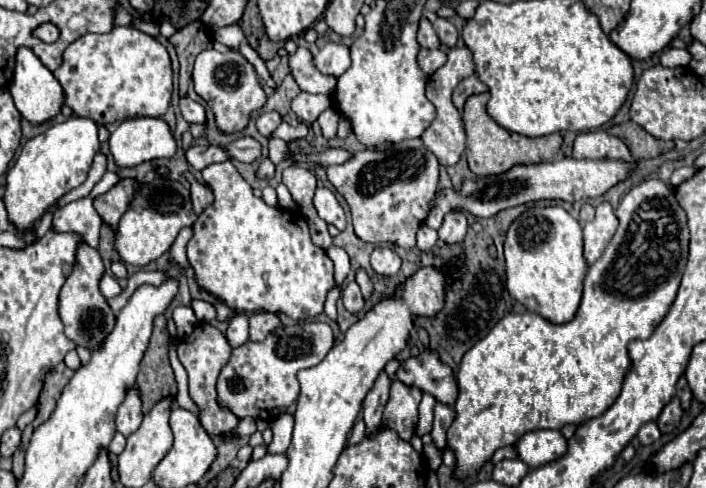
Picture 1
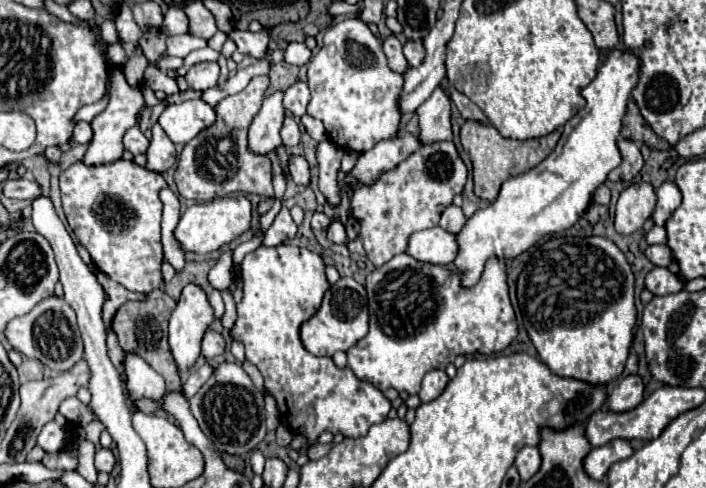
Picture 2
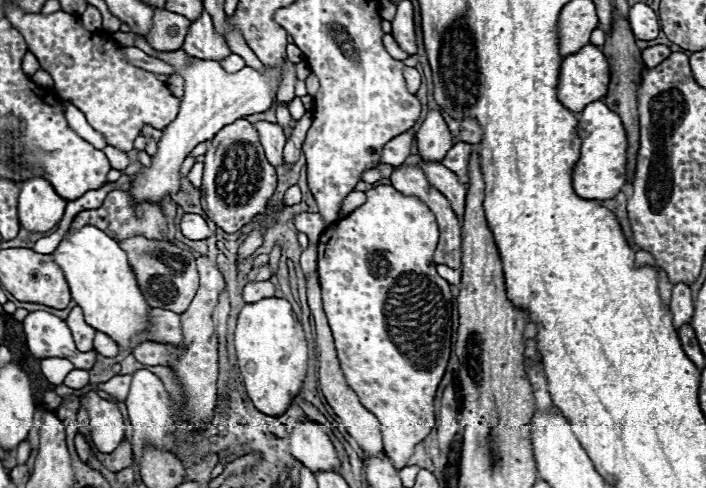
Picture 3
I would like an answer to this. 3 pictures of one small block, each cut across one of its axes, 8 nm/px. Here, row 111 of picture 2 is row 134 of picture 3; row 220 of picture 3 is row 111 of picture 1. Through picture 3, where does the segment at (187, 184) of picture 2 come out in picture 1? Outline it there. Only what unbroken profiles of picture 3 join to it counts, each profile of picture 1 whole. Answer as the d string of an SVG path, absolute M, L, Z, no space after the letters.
M214 48L204 50L196 56L194 72L192 72L196 92L210 104L216 116L216 126L224 132L240 132L250 118L252 110L258 110L266 104L266 94L258 82L256 70L246 62L246 58L238 50L230 50L226 54L216 52Z

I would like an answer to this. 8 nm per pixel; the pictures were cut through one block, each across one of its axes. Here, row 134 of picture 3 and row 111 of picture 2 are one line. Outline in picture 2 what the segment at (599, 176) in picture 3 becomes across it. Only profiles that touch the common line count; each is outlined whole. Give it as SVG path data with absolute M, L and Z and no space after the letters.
M614 48L598 68L598 76L580 90L586 106L566 122L564 132L550 156L536 168L508 178L496 202L476 210L456 234L458 254L452 262L464 288L474 286L488 258L516 258L538 238L572 228L592 202L594 190L606 180L608 172L620 164L616 140L632 88L638 84L640 60L628 48Z

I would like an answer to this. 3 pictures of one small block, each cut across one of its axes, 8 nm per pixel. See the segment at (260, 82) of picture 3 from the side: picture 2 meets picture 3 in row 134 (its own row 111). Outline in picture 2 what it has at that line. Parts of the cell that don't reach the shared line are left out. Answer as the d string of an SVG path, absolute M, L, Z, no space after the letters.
M186 100L180 104L168 104L158 118L158 124L174 144L190 142L200 130L208 128L216 118L212 106L202 100Z

